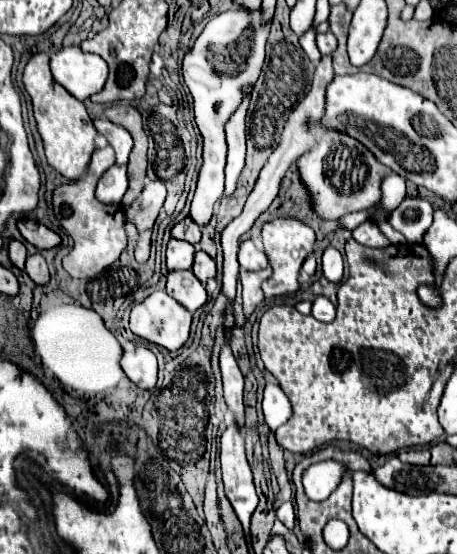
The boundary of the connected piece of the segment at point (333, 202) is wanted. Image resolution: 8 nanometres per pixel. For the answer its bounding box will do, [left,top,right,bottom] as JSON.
[296,129,392,221]

